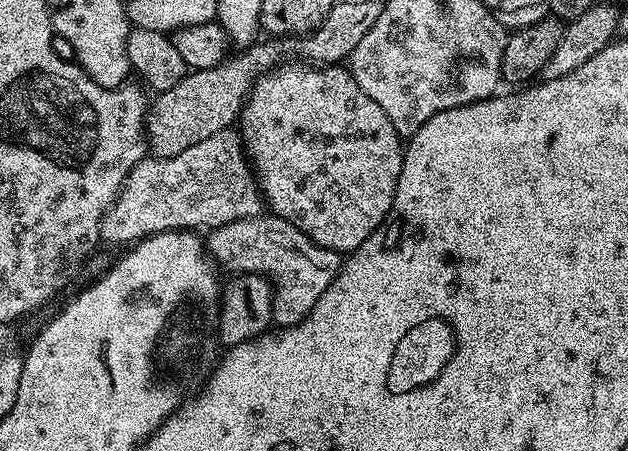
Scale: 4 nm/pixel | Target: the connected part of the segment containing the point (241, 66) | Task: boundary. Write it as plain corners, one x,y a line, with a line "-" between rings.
259,40
252,46
239,49
221,66
213,66
207,70
190,70
176,84
176,88
168,88
157,95
158,98
149,103
146,115
146,141
149,149
157,157
171,158
184,148
192,148
192,144
200,144
200,140
208,140
221,130
229,130
239,121
242,107
245,106
250,90
260,75
283,61
281,41

